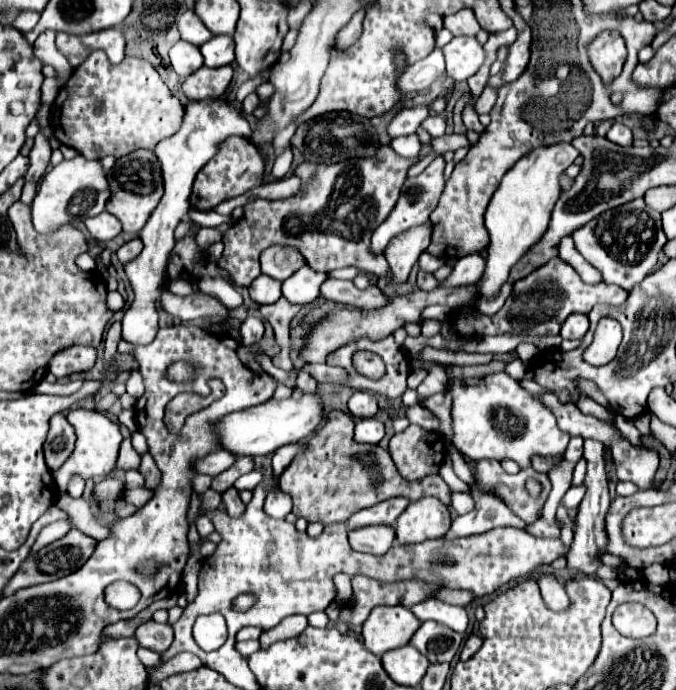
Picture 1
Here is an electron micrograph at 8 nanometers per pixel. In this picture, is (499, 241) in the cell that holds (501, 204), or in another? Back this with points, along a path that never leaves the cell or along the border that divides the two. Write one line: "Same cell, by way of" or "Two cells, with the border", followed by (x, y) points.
Same cell, by way of (505, 222)

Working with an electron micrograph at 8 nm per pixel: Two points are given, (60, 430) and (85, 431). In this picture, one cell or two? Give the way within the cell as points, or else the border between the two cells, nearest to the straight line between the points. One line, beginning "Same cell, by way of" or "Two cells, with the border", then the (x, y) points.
Two cells, with the border (52, 473), (64, 465), (64, 462), (68, 460), (75, 448), (75, 430), (68, 422), (66, 414)

